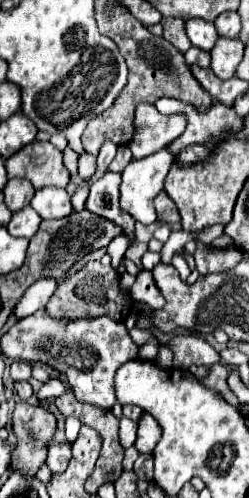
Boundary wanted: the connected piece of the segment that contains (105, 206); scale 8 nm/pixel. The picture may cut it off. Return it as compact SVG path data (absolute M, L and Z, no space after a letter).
M107 172L101 180L97 180L91 186L87 198L87 210L107 218L109 222L115 222L129 238L129 246L131 246L135 240L135 220L119 208L119 182L121 182L121 174L115 172Z

